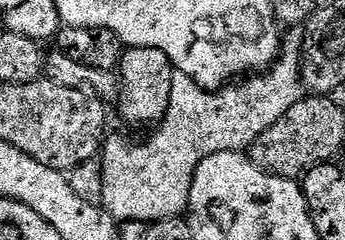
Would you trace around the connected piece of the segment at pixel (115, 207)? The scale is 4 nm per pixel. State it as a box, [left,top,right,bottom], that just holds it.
[102,55,303,223]

